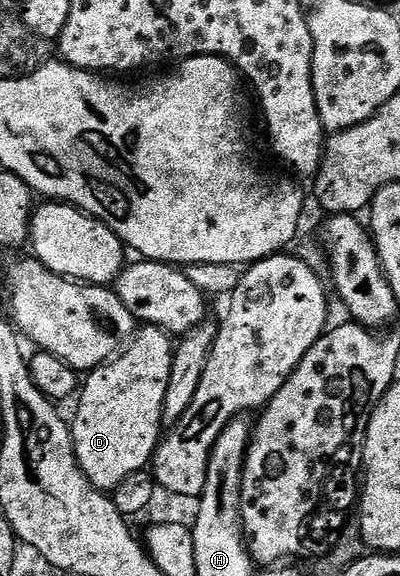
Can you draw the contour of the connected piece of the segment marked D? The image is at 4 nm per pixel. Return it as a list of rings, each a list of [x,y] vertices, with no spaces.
[[[143,325],[120,350],[82,380],[79,408],[70,420],[76,459],[85,477],[97,490],[114,491],[129,473],[144,470],[154,460],[161,442],[165,389],[173,365],[172,336],[160,327]]]

